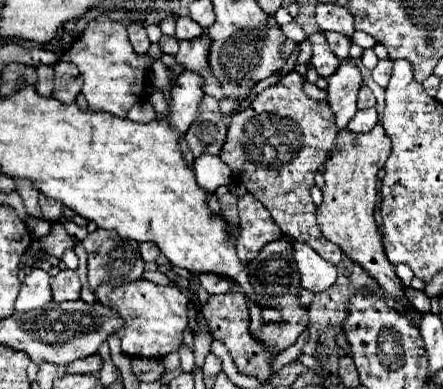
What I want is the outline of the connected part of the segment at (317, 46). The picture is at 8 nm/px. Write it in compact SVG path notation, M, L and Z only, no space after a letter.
M313 32L313 34L309 34L307 40L313 46L313 58L311 58L311 62L313 62L315 70L317 70L317 74L323 76L323 78L331 76L331 72L335 72L335 68L339 66L339 58L331 52L325 34L323 32Z

